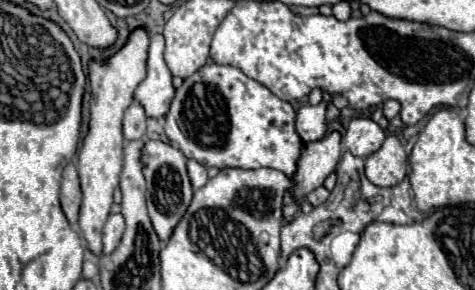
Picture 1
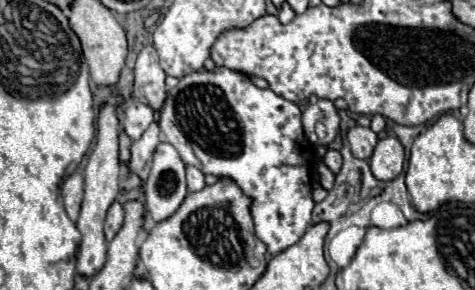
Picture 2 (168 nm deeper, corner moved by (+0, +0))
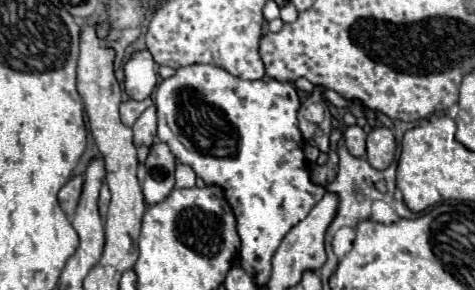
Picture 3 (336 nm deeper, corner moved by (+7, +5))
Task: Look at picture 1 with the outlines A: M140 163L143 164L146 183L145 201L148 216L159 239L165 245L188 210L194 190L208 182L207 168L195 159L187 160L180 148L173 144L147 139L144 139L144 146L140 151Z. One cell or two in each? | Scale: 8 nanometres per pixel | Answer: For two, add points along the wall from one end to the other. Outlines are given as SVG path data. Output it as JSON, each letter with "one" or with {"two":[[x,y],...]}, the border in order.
{"A":{"two":[[187,160],[186,171],[194,189]]}}

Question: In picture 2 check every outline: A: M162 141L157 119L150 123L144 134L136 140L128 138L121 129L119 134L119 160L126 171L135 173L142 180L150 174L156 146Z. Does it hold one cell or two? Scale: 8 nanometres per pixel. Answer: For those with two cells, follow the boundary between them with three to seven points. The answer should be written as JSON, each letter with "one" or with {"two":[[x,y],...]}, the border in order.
{"A":{"two":[[133,140],[130,144],[130,157],[125,167]]}}

